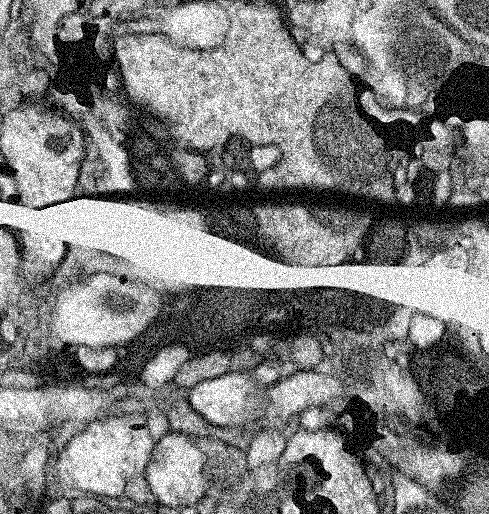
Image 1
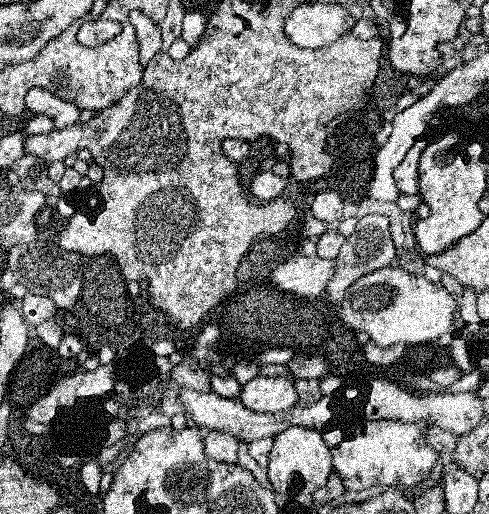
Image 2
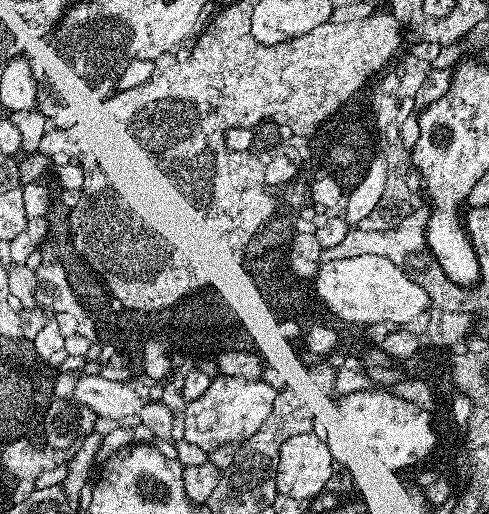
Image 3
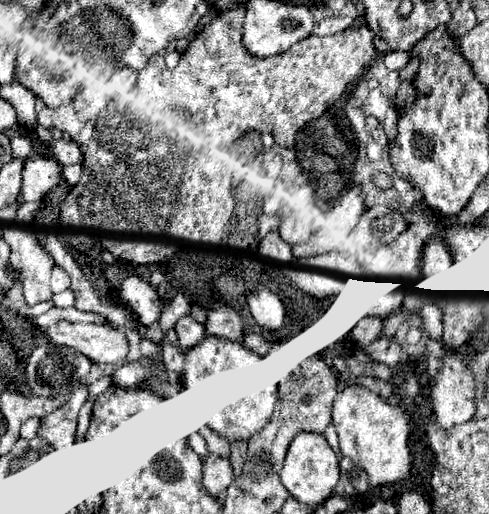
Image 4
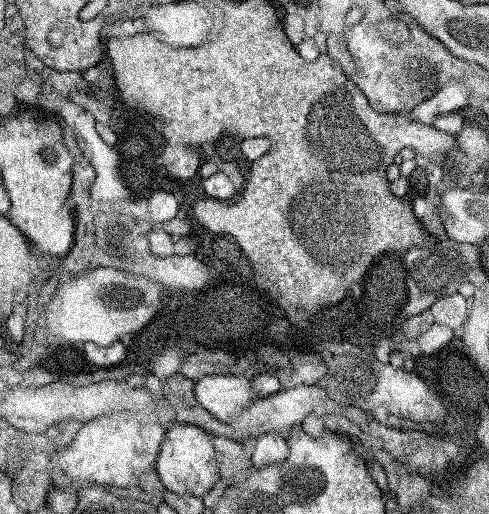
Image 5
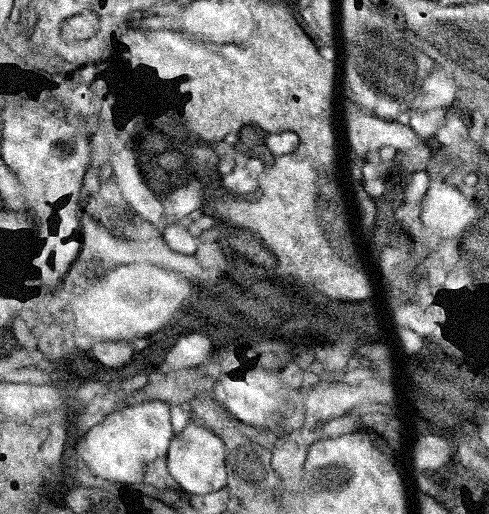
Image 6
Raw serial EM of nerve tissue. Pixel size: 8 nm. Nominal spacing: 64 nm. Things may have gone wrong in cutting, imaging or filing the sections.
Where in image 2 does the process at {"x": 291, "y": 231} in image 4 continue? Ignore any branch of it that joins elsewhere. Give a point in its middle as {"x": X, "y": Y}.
{"x": 329, "y": 243}

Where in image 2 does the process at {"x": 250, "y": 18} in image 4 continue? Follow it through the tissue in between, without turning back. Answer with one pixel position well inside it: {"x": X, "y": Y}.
{"x": 314, "y": 26}

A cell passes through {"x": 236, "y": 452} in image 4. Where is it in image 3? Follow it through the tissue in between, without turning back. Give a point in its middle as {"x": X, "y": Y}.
{"x": 222, "y": 457}

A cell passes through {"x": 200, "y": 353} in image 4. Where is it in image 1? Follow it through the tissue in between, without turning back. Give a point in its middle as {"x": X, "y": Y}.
{"x": 230, "y": 399}

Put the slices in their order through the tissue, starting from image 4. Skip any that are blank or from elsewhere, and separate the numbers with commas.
4, 3, 6, 1, 5, 2

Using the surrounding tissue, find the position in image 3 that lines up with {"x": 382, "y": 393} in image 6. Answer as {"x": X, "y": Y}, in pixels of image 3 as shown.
{"x": 118, "y": 406}

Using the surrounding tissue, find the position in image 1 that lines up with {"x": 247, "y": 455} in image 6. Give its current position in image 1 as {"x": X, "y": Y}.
{"x": 223, "y": 460}

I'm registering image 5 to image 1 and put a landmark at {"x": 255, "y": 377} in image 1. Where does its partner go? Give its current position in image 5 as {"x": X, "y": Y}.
{"x": 259, "y": 383}

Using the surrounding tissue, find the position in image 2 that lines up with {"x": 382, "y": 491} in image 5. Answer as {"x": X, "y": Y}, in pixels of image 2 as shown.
{"x": 106, "y": 491}

